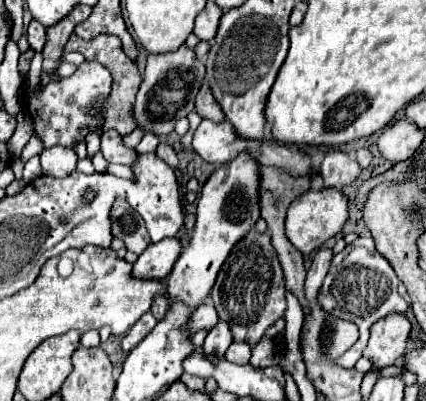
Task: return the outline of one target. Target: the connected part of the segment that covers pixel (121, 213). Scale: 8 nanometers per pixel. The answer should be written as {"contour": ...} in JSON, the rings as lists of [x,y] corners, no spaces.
{"contour":[[[126,201],[114,203],[110,211],[110,221],[112,221],[112,235],[120,237],[130,251],[140,255],[150,245],[150,235],[146,231],[142,217],[136,211],[132,211],[132,207],[126,205]]]}

